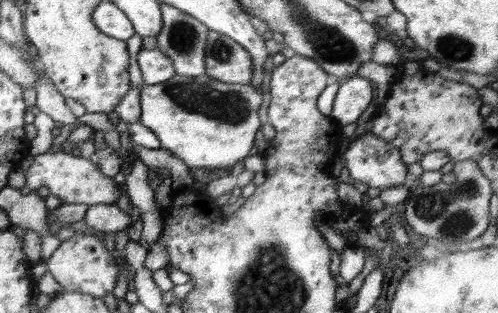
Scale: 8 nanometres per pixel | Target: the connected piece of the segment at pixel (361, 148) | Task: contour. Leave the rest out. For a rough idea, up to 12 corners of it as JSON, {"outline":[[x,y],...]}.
{"outline":[[371,132],[351,142],[342,161],[372,189],[406,182],[396,147]]}

